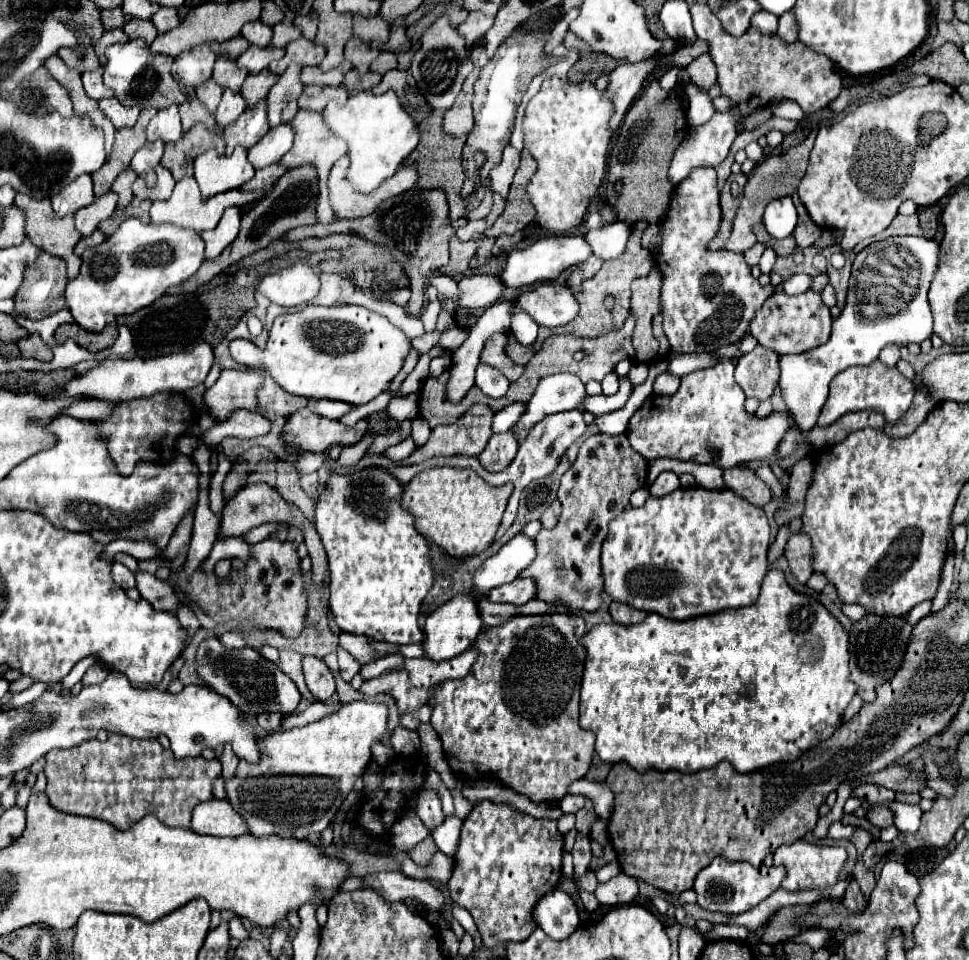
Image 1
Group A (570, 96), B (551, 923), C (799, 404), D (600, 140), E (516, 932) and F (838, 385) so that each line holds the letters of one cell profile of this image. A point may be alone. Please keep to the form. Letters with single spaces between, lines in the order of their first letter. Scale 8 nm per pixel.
A D
B
C
E
F

